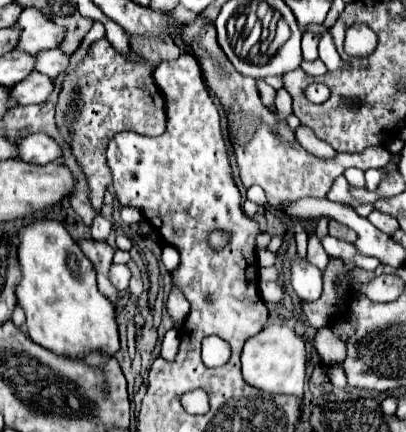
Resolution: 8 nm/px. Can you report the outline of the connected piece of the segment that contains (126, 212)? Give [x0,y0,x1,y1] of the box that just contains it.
[120,206,143,225]

